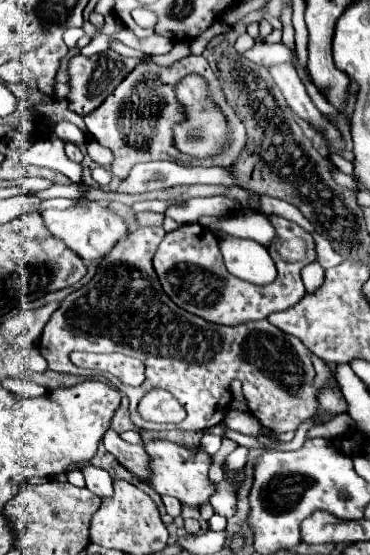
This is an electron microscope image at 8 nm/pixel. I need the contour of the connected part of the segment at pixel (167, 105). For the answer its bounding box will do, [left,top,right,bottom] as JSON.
[84,55,246,179]

